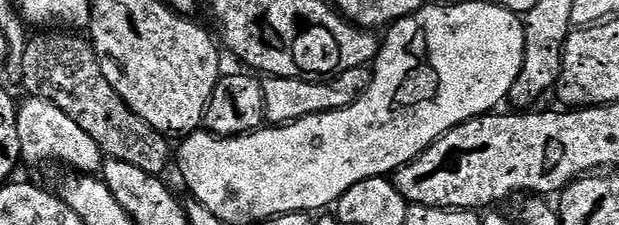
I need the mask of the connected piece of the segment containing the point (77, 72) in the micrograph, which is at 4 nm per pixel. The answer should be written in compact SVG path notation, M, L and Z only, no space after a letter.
M56 32L37 33L40 35L29 40L28 47L20 58L20 74L24 77L27 93L33 98L53 102L58 108L62 108L62 112L66 112L66 116L70 116L70 120L74 120L74 124L78 124L78 128L82 128L82 132L86 132L86 136L90 136L90 140L98 144L100 153L105 159L122 160L126 164L134 164L134 168L142 168L142 172L163 175L168 161L171 158L173 161L174 158L173 147L172 150L168 147L169 139L150 124L146 124L146 120L142 120L142 116L135 114L124 103L122 96L118 96L114 88L110 88L110 80L102 76L102 64L98 64L96 50L87 37L75 38L77 35L72 32L52 33Z

